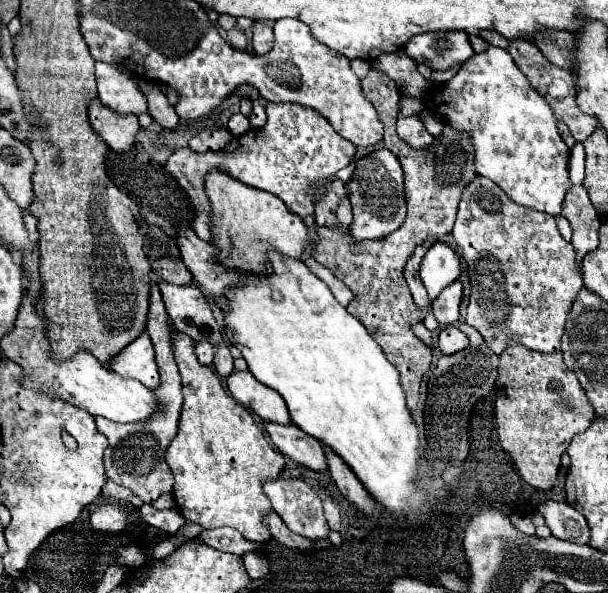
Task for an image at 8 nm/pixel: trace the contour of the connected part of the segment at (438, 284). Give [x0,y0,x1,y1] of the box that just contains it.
[420,241,460,301]

